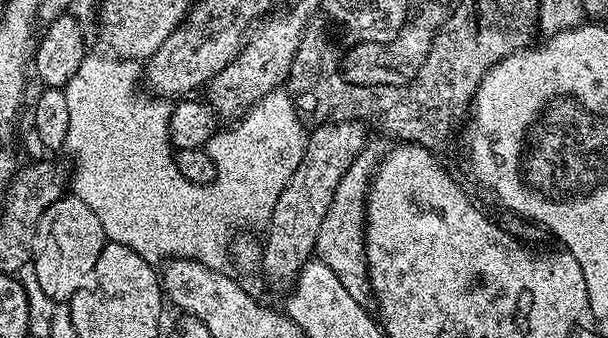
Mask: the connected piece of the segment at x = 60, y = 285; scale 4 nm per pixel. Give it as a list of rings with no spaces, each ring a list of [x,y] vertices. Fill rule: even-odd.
[[[64,195],[41,215],[33,237],[31,261],[38,282],[50,299],[69,302],[92,271],[107,243],[102,223],[81,198]]]

